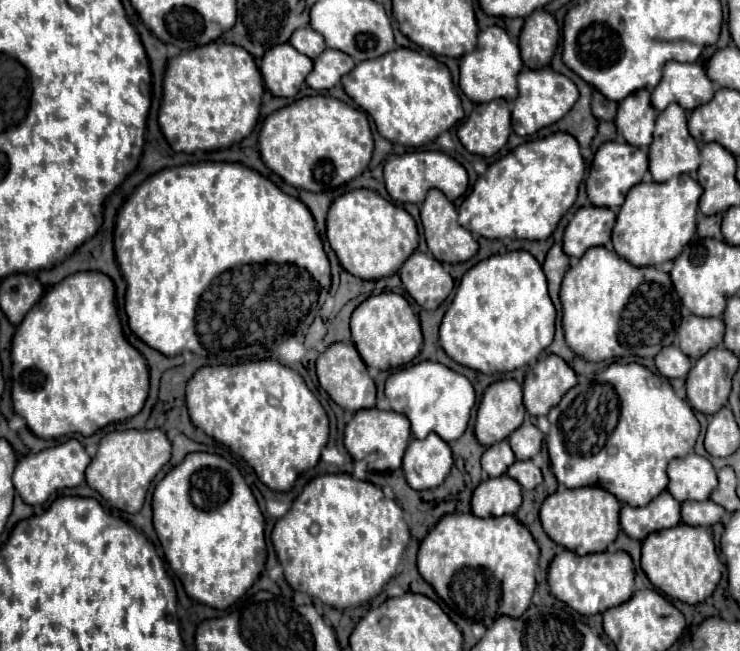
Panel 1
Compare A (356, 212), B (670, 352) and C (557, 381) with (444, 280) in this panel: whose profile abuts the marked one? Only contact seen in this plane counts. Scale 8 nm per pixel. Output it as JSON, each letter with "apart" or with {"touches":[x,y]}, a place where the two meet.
{"A":{"touches":[406,260]},"B":"apart","C":"apart"}

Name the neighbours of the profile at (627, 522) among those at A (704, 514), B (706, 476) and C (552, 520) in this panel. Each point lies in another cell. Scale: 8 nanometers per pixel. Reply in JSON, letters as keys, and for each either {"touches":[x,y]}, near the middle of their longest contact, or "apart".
{"A":{"touches":[679,513]},"B":{"touches":[672,496]},"C":{"touches":[619,517]}}

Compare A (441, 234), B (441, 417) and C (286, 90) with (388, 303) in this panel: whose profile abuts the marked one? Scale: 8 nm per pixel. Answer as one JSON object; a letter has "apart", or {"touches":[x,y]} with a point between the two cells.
{"A":"apart","B":{"touches":[399,367]},"C":"apart"}

